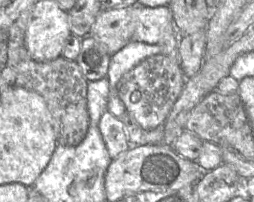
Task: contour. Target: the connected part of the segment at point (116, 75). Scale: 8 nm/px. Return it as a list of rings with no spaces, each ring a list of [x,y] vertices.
[[[131,41],[125,47],[111,56],[107,79],[110,86],[110,95],[117,95],[117,83],[120,78],[133,69],[146,58],[162,53],[158,44],[146,44],[139,41]]]

